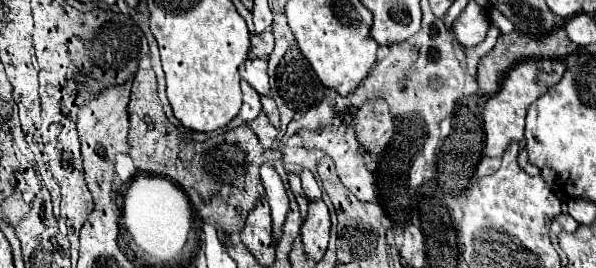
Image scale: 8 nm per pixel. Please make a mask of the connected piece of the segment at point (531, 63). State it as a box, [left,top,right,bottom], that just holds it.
[483,60,565,158]

